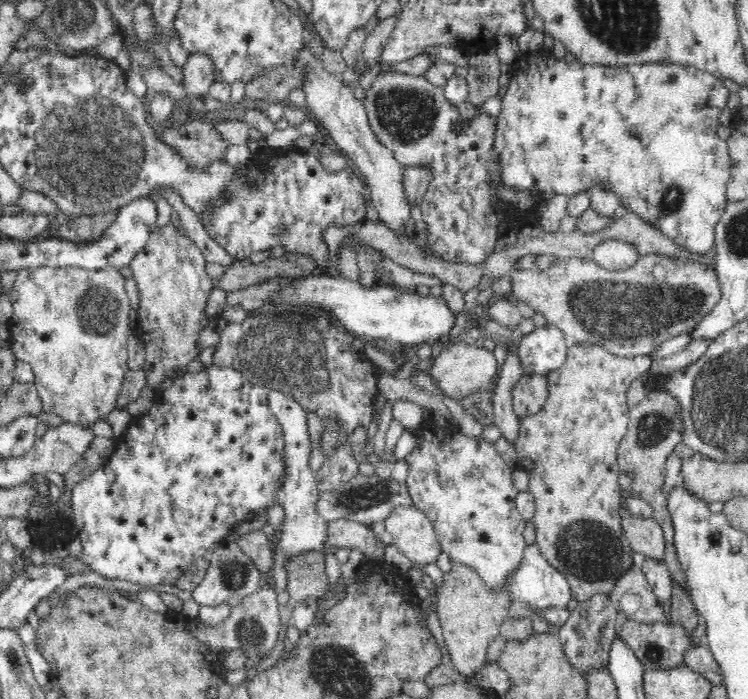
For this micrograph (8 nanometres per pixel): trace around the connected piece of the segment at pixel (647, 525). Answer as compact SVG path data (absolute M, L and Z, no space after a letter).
M620 508L620 516L622 516L624 534L633 552L644 554L645 558L663 562L666 541L664 541L661 524L652 517L644 519L630 516L627 512L623 512L623 508Z

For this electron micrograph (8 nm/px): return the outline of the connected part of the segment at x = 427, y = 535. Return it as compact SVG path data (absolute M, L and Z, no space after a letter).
M395 506L385 518L385 529L392 535L398 550L418 566L435 563L442 552L433 524L416 506Z

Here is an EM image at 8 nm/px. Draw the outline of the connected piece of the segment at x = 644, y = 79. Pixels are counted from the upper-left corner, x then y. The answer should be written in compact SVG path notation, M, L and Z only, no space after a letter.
M535 51L522 53L518 61L510 66L510 80L508 90L504 90L501 98L501 111L495 117L495 131L492 141L492 151L496 154L500 170L500 183L508 190L529 192L552 192L556 195L572 197L586 193L594 184L605 184L619 196L623 209L640 216L643 220L660 228L664 234L672 238L674 243L698 253L710 252L715 244L715 229L724 215L727 207L726 190L730 181L732 162L729 158L727 141L716 135L718 117L726 106L730 90L722 80L713 74L693 66L668 63L638 63L633 65L589 65L580 60L570 64L556 57L544 58L544 54L535 54Z

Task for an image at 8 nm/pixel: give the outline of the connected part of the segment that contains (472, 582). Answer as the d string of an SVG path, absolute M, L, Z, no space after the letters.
M460 563L453 565L443 574L443 587L435 609L439 618L446 654L453 669L472 678L486 661L486 650L499 636L500 623L508 616L511 595L503 590L490 590L483 585L479 574L472 568Z

